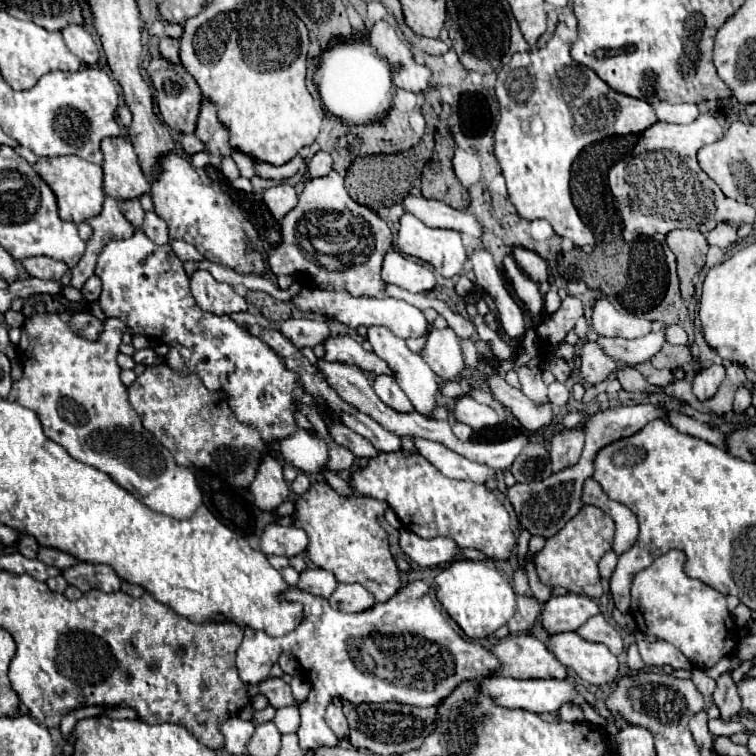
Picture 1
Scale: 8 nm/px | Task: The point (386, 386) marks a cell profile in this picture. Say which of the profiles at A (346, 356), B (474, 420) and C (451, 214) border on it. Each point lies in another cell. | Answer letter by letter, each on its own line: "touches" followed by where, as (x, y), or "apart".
A: touches (383, 374)
B: apart
C: apart

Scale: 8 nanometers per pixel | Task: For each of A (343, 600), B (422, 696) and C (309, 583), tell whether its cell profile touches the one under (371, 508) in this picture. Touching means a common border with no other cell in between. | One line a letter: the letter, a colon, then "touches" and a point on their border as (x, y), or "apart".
A: touches (362, 586)
B: touches (394, 594)
C: touches (326, 570)

